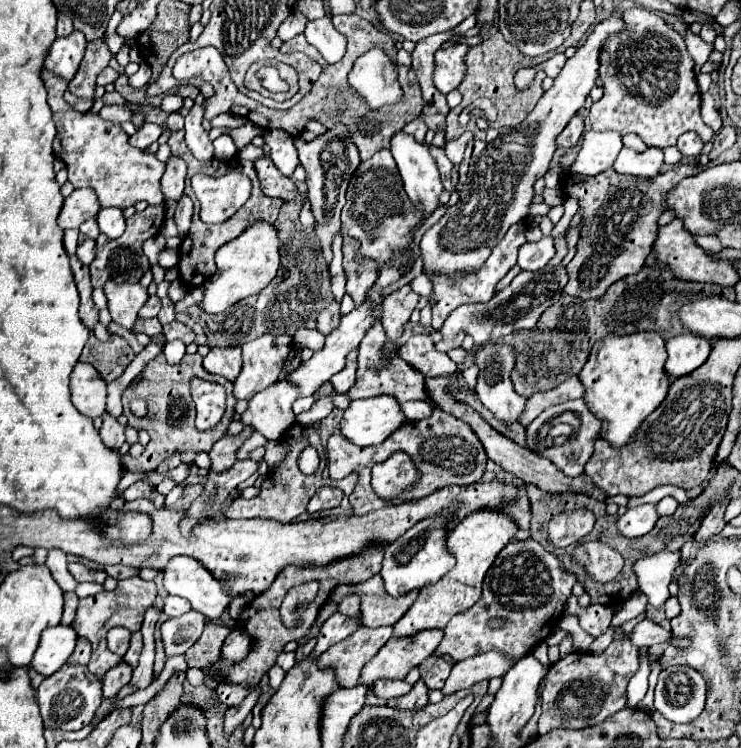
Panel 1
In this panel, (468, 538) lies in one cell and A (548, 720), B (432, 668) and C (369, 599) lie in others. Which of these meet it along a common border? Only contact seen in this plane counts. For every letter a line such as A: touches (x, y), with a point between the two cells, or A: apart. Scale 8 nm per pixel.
A: apart
B: apart
C: touches (407, 609)

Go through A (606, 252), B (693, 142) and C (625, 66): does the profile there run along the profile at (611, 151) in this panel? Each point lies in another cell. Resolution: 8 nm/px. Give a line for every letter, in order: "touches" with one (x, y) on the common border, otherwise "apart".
A: touches (588, 175)
B: apart
C: touches (606, 130)

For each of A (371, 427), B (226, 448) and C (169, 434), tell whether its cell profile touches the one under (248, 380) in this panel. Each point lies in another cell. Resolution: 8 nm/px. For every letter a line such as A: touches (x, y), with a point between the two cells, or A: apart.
A: apart
B: apart
C: touches (232, 392)

